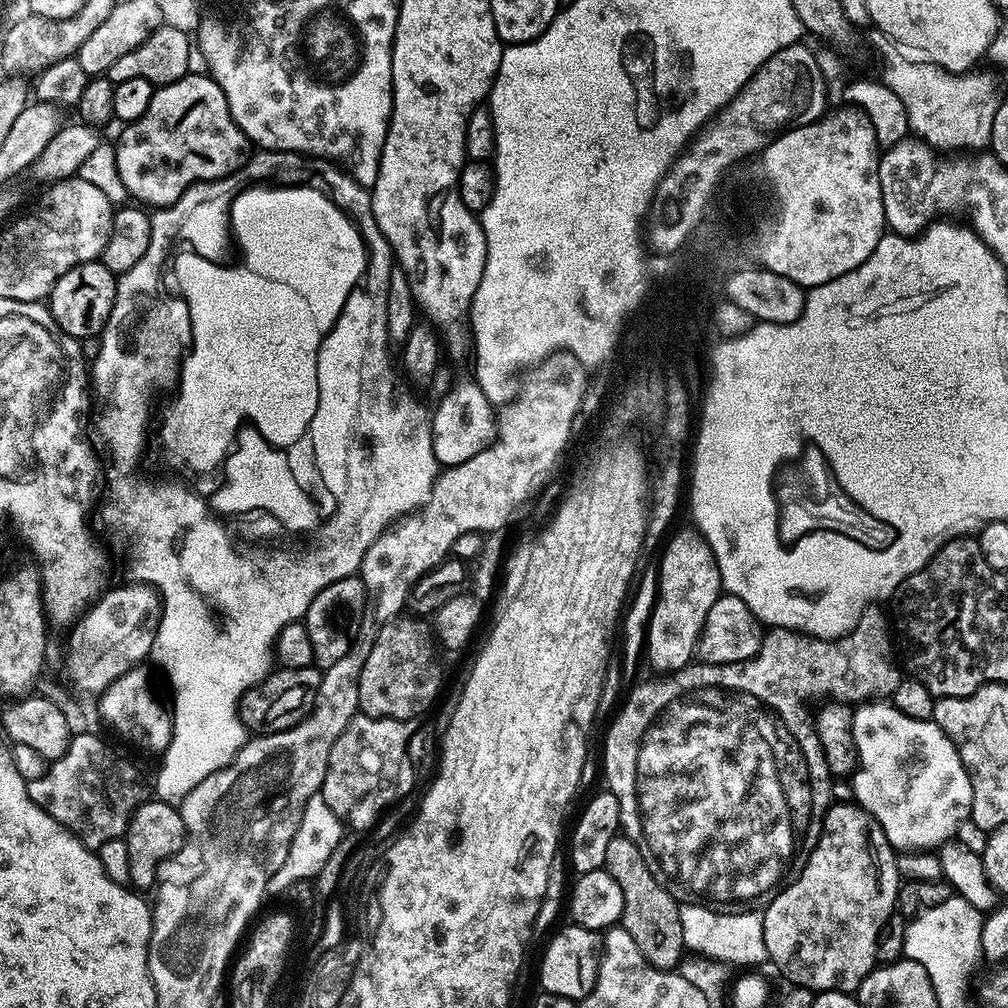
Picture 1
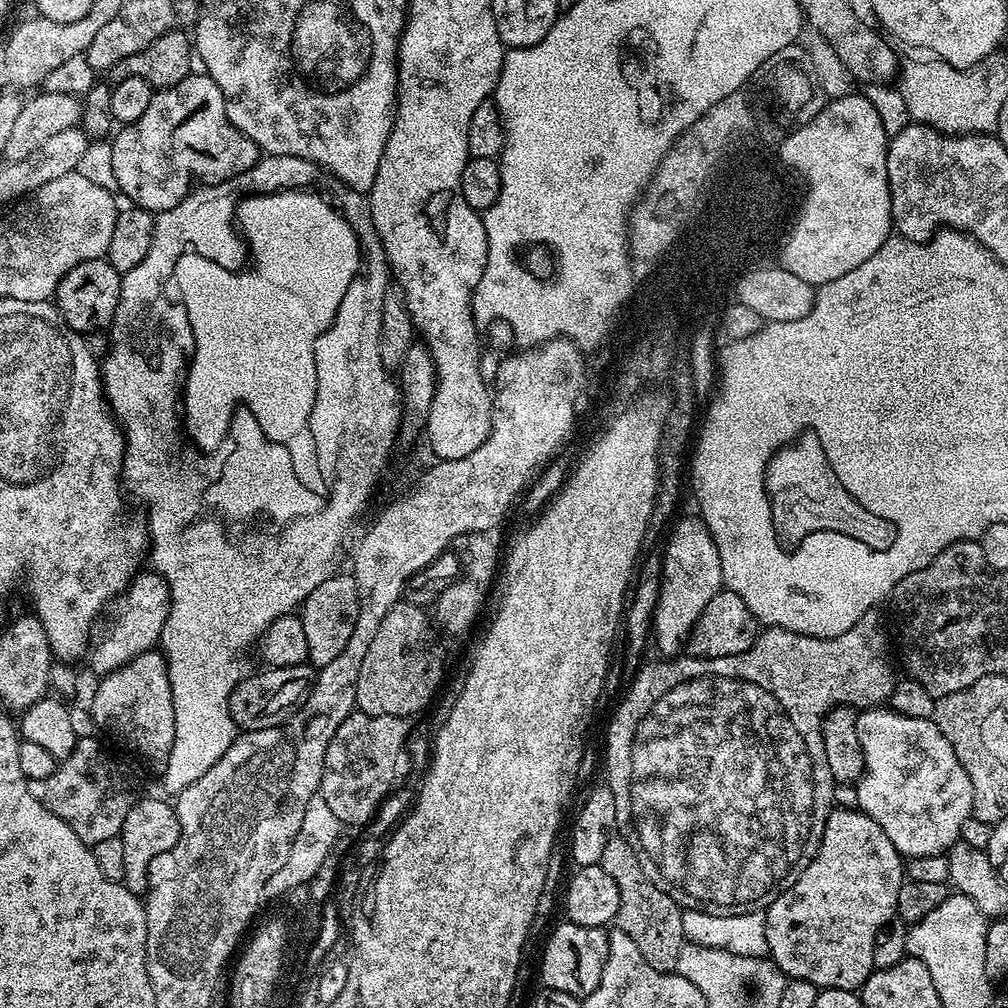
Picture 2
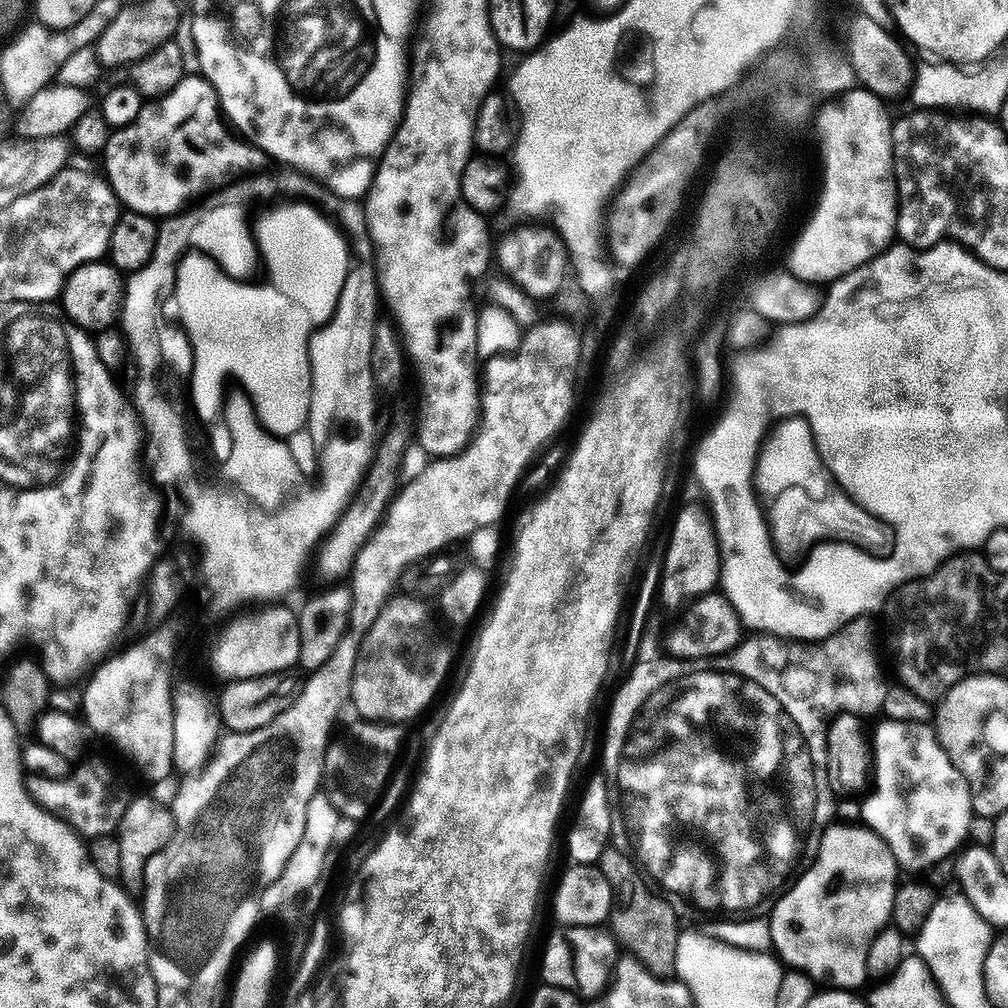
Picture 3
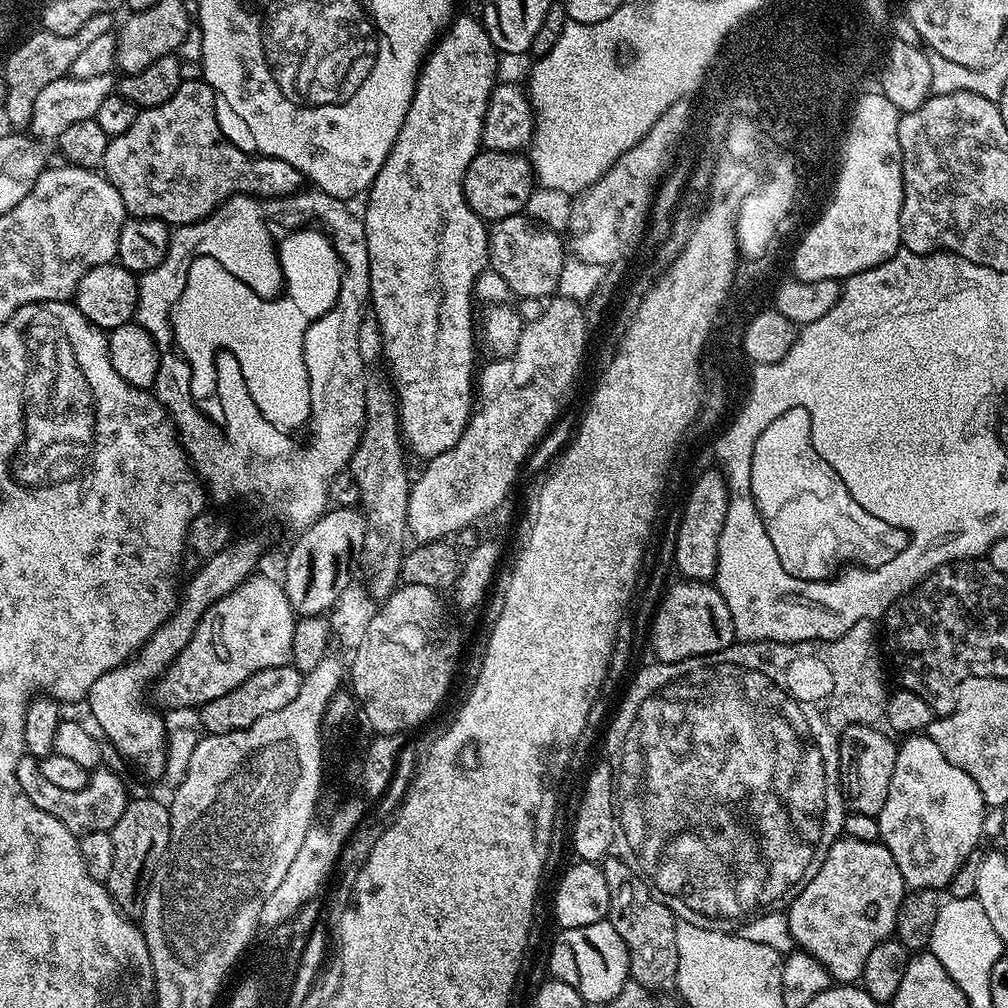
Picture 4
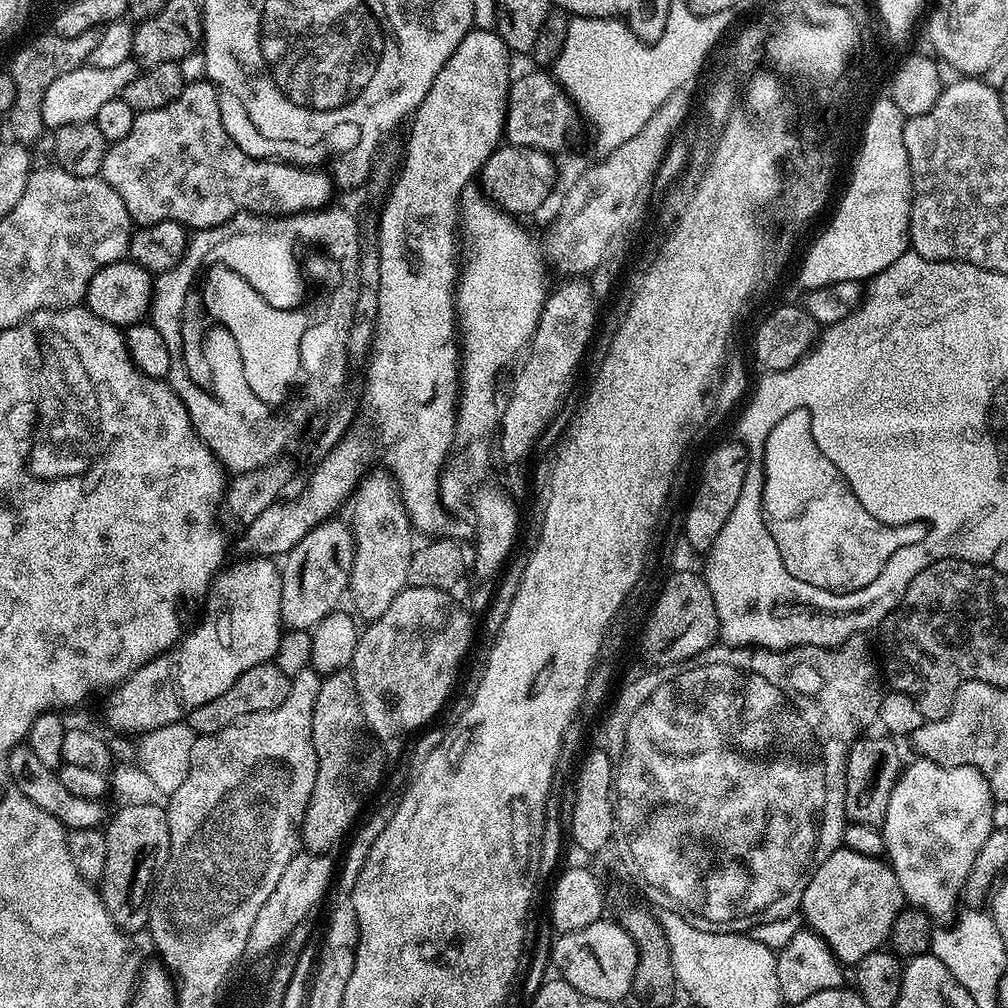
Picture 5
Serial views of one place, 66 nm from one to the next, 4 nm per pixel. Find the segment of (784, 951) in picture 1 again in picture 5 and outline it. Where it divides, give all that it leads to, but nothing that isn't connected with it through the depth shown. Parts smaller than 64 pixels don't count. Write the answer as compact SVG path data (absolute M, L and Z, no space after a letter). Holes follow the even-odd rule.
M841 846L818 866L814 878L810 878L799 911L804 912L808 923L805 925L827 942L841 964L856 966L891 937L894 918L898 918L905 904L891 864L879 855L867 856Z

